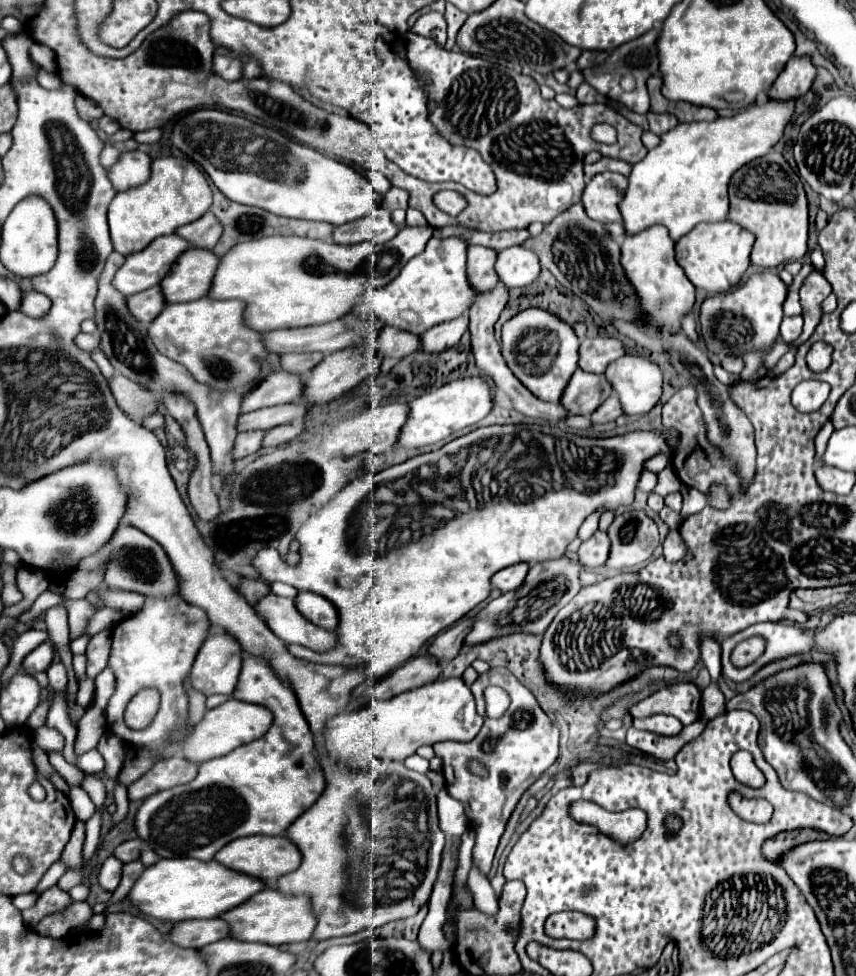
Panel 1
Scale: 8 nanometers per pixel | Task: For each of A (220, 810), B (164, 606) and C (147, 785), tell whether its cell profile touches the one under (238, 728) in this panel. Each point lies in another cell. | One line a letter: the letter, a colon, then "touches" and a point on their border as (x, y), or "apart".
A: touches (257, 704)
B: touches (189, 735)
C: touches (189, 759)

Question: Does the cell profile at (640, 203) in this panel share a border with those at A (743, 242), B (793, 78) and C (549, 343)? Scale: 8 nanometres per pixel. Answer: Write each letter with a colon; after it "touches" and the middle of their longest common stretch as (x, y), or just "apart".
A: touches (698, 224)
B: touches (779, 99)
C: apart

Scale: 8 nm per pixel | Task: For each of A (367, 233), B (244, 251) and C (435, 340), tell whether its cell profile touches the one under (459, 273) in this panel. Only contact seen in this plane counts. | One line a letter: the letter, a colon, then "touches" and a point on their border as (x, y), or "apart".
A: apart
B: touches (392, 280)
C: touches (442, 322)

